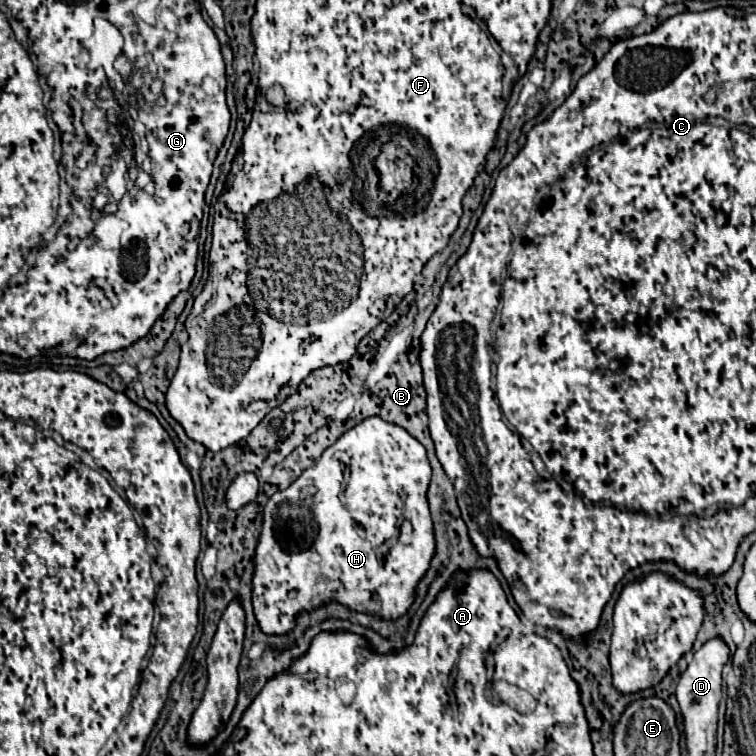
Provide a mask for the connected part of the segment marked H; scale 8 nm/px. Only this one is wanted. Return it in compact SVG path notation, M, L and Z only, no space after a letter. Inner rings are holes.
M369 417L363 423L349 429L347 433L343 433L329 449L325 449L325 453L319 457L319 461L313 467L303 471L303 475L293 485L289 485L283 491L277 491L273 497L269 497L269 501L265 505L263 533L259 537L259 545L257 545L255 575L253 575L253 609L255 609L255 617L259 621L259 627L265 633L287 633L293 629L295 615L299 611L309 611L329 599L337 599L339 603L347 605L349 609L355 609L361 613L375 613L385 619L397 619L403 613L407 613L407 609L415 597L415 587L417 587L419 579L425 575L425 571L429 569L429 561L435 553L435 535L433 535L433 523L431 523L429 505L427 505L429 481L431 481L431 467L427 461L425 447L417 439L413 439L405 429L401 429L399 425L389 425L381 417ZM291 535L293 535L293 549L291 547L287 549L281 545L281 541L291 539Z

